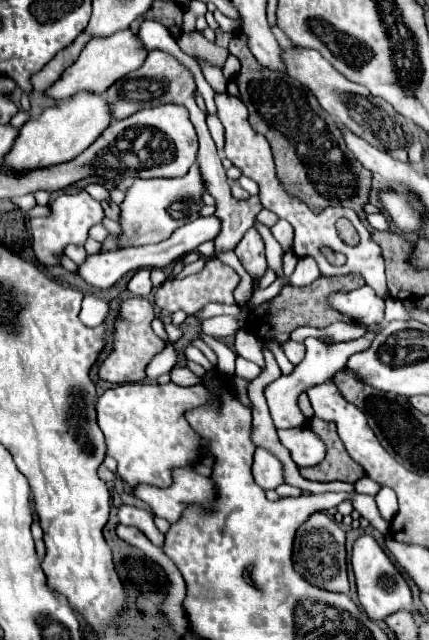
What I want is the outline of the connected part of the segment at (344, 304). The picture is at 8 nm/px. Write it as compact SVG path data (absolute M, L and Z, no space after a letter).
M367 285L349 293L335 293L333 297L329 297L329 303L347 317L351 317L353 321L359 321L363 325L373 325L383 321L385 303Z

